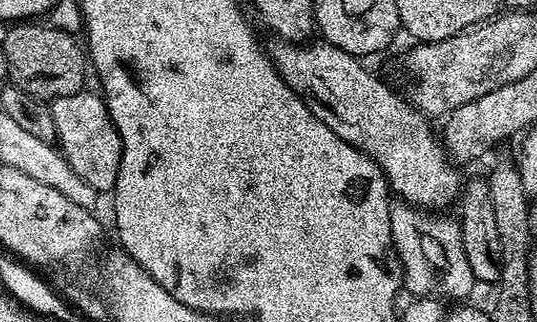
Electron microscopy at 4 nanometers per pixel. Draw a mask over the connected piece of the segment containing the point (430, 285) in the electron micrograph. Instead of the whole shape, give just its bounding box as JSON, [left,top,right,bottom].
[390,202,478,302]

